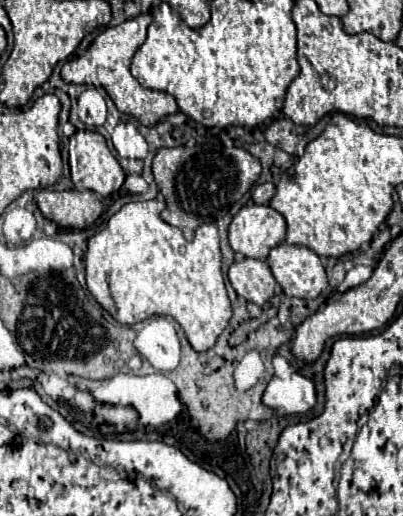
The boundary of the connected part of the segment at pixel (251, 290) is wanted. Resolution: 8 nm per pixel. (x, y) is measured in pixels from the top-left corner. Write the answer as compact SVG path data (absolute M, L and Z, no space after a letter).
M245 258L229 268L229 282L239 296L253 304L265 304L275 294L275 278L265 260Z

